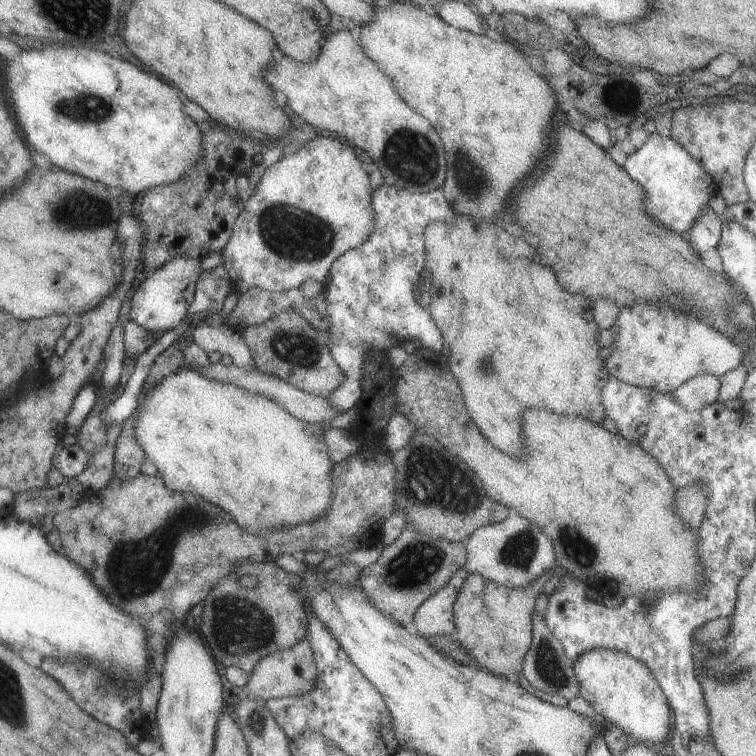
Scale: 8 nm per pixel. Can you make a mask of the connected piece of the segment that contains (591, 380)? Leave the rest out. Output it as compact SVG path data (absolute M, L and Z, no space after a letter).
M455 214L452 221L430 221L422 234L425 252L422 269L426 271L426 278L423 278L423 281L427 282L427 278L429 278L429 284L431 285L431 303L426 310L441 334L444 347L448 349L448 368L460 389L464 408L470 420L475 422L475 426L479 428L479 432L491 444L495 444L495 448L499 448L501 452L515 457L522 457L524 449L523 444L521 444L522 433L519 425L521 410L519 408L537 406L537 409L544 409L559 415L573 415L601 424L605 414L600 404L600 391L603 384L608 380L609 375L606 367L603 365L604 362L600 366L600 361L598 360L599 346L596 342L596 333L599 329L596 328L592 320L591 300L561 289L555 279L555 273L548 266L535 264L532 260L534 256L533 246L530 246L526 240L521 240L521 238L515 240L505 230L489 224L487 220L473 220L473 218Z

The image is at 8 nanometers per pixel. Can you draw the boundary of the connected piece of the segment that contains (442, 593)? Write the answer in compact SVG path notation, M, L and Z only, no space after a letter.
M465 570L456 571L454 576L443 588L421 604L413 621L416 632L425 639L435 636L454 636L455 626L452 612L452 605L457 597L458 590L464 579L468 576Z

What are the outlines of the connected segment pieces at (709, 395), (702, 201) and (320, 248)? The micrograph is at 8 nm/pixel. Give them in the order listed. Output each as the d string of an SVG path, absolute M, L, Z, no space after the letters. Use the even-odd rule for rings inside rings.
M698 375L678 385L670 394L685 411L699 411L717 401L719 386L717 377Z
M656 133L647 137L641 148L627 155L620 167L641 189L642 210L659 227L668 229L676 234L683 235L690 225L700 216L702 209L707 205L709 196L715 193L708 173L702 170L697 160L694 160L673 138L661 137Z
M316 137L303 147L289 147L284 156L264 169L254 192L235 218L229 241L220 252L231 286L241 293L252 287L277 293L298 288L308 279L324 284L333 260L368 238L374 222L370 202L372 189L368 174L360 168L350 147L330 137Z

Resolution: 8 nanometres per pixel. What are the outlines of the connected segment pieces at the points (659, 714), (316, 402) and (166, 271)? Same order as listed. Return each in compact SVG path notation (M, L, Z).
M592 649L572 663L578 694L601 720L618 727L632 742L660 745L670 736L669 706L650 671L620 651Z
M218 361L217 363L210 363L208 366L195 370L203 375L204 378L216 381L217 383L231 384L238 388L261 394L264 398L279 404L294 418L307 423L318 425L321 421L333 419L341 412L333 409L320 395L308 394L307 392L294 388L291 384L280 380L274 375L271 376L260 372L258 369L248 370L242 367L235 367L234 365L223 366L223 364Z
M177 256L149 274L137 286L131 298L129 319L147 333L163 335L167 330L176 328L183 322L187 308L194 298L194 287L201 272L200 262L188 257Z

